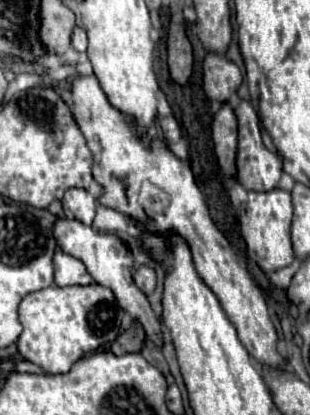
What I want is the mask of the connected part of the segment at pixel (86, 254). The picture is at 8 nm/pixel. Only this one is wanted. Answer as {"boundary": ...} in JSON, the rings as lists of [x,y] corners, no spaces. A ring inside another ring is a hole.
{"boundary":[[[58,218],[56,224],[54,224],[54,236],[58,240],[58,246],[70,254],[70,256],[76,256],[78,260],[82,260],[90,272],[90,276],[94,278],[94,282],[110,288],[120,304],[122,310],[126,310],[134,320],[138,320],[148,338],[156,340],[158,344],[162,344],[162,328],[160,328],[160,322],[156,320],[146,296],[142,290],[138,290],[136,284],[132,284],[132,266],[134,266],[134,260],[132,260],[132,254],[130,250],[126,248],[126,244],[116,236],[116,234],[106,234],[106,232],[94,232],[90,226],[84,226],[82,222],[78,220],[68,220],[68,218]]]}

